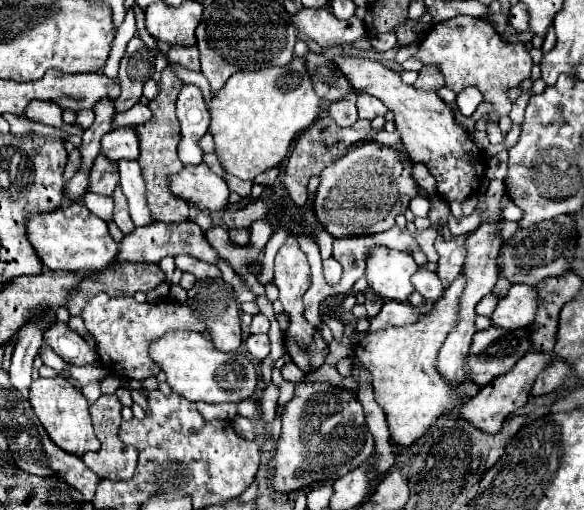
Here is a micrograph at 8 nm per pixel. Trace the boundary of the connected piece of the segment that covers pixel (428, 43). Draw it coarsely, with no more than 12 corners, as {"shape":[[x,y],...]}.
{"shape":[[457,16],[431,26],[423,64],[445,86],[475,86],[499,116],[533,66],[491,24]]}

